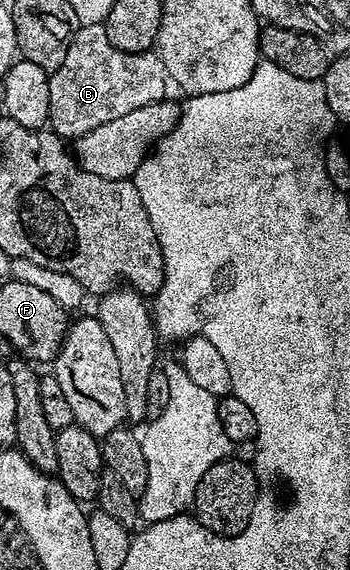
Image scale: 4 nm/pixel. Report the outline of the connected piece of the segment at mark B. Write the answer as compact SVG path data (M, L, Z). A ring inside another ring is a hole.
M103 24L80 26L70 40L66 60L62 60L58 69L51 71L48 121L51 129L61 138L75 140L98 128L98 124L110 124L110 120L118 120L118 116L126 116L126 112L134 112L134 108L161 101L167 86L170 86L170 79L164 73L159 53L147 50L141 54L127 54L110 44L110 36L106 36Z

